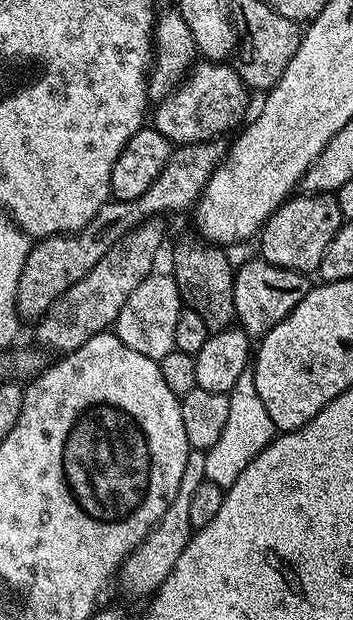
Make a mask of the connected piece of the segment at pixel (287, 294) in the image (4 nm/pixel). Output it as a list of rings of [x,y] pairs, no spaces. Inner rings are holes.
[[[267,260],[245,261],[236,266],[233,275],[233,286],[235,287],[235,311],[236,322],[244,329],[250,339],[266,337],[309,293],[311,281],[308,276],[294,269],[284,269],[278,265],[272,265]]]

